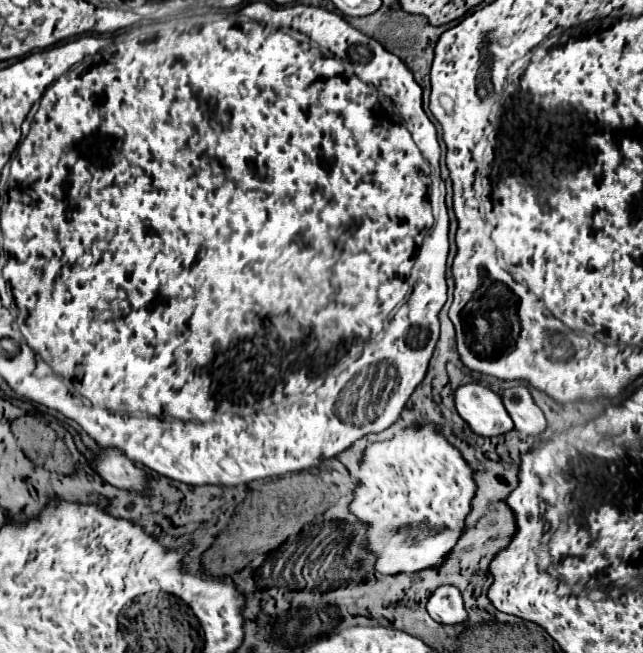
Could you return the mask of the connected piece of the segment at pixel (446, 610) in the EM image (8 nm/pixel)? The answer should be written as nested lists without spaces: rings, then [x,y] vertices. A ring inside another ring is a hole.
[[[444,585],[438,587],[428,599],[428,613],[434,621],[442,625],[458,625],[468,619],[466,607],[462,603],[462,595],[456,587]]]

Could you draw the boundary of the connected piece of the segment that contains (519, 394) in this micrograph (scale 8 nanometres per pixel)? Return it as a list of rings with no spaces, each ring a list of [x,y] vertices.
[[[516,385],[512,389],[506,389],[502,393],[504,397],[504,407],[510,413],[510,417],[514,419],[514,427],[530,437],[540,437],[546,427],[548,421],[544,417],[544,413],[536,407],[536,403],[532,401],[532,395],[528,393],[528,389],[524,385]]]

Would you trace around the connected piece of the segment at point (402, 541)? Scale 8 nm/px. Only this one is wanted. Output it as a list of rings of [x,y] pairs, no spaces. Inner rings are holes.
[[[426,421],[414,423],[398,431],[392,439],[368,443],[360,459],[358,483],[352,491],[354,495],[348,511],[362,525],[366,525],[364,549],[374,555],[374,571],[380,575],[398,575],[436,569],[446,561],[446,557],[458,543],[456,537],[464,533],[464,519],[468,517],[472,499],[476,495],[476,481],[474,467],[462,457],[462,453],[454,445],[450,445],[450,441],[444,437],[436,423]]]

